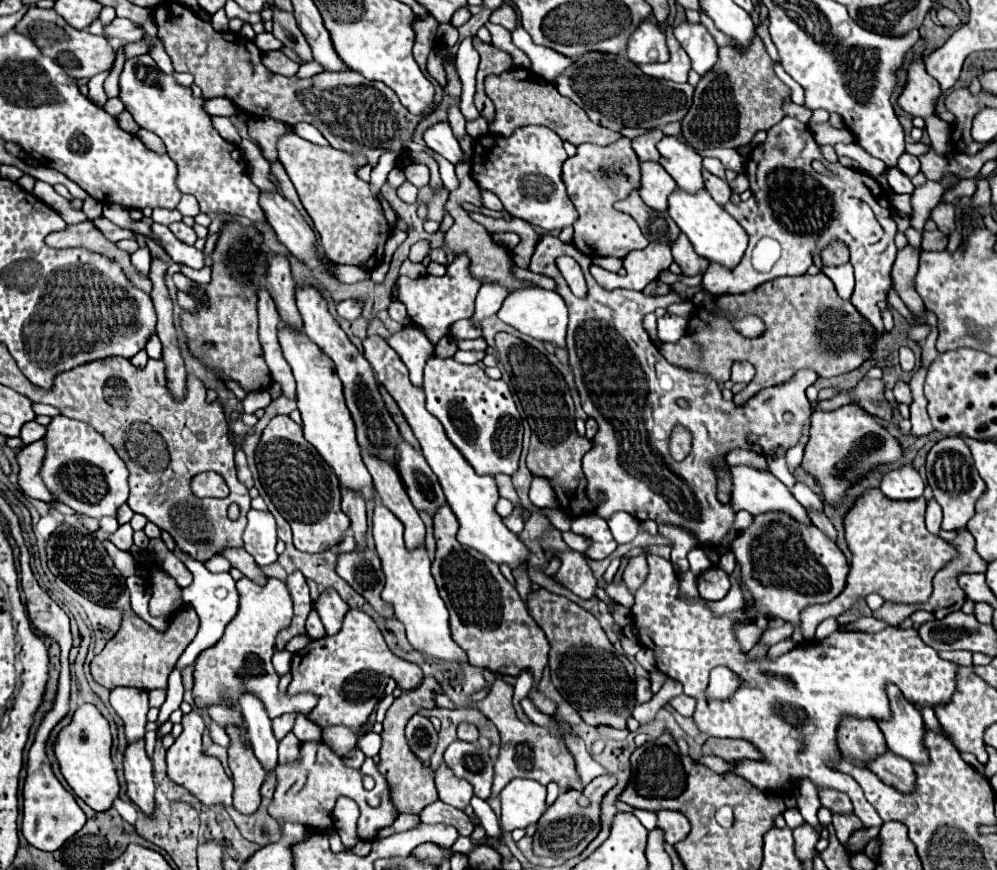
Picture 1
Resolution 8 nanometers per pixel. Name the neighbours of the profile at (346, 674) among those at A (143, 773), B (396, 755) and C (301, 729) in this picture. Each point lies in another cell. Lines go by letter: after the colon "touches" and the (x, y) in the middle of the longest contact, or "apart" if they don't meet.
A: apart
B: touches (416, 687)
C: touches (314, 722)

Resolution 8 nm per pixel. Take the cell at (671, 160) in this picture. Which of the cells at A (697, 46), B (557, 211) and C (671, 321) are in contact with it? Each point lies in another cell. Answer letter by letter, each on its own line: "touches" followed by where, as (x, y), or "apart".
A: apart
B: apart
C: apart

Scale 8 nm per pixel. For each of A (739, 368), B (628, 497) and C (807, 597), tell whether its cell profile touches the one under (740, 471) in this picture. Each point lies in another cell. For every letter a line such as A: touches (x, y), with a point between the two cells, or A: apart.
A: apart
B: touches (731, 506)
C: touches (786, 514)

